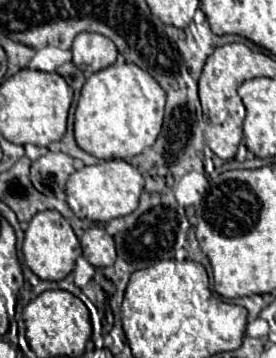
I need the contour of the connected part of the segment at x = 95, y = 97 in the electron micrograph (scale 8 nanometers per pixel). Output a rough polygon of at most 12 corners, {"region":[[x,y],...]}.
{"region":[[138,65],[86,79],[80,149],[126,159],[154,145],[166,93]]}

